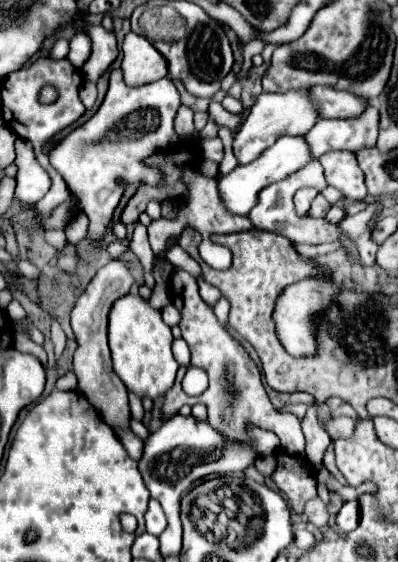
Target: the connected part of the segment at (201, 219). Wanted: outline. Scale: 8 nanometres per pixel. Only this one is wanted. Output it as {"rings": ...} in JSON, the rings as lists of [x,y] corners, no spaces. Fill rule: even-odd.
{"rings":[[[188,167],[184,169],[184,181],[190,187],[190,197],[186,203],[180,203],[178,207],[178,219],[170,221],[170,219],[158,219],[158,235],[154,235],[154,227],[150,229],[148,225],[148,237],[150,237],[150,247],[158,245],[158,253],[166,251],[168,241],[178,237],[186,225],[194,225],[194,229],[198,229],[202,233],[202,237],[210,237],[214,233],[236,233],[236,231],[250,231],[254,229],[252,221],[248,215],[236,215],[236,213],[228,213],[228,209],[222,203],[222,197],[218,193],[218,181],[204,177],[200,171]]]}

